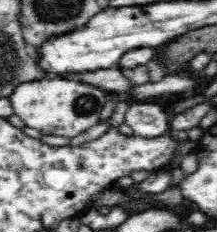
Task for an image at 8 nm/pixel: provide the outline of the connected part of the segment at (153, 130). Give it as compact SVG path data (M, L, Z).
M144 101L132 105L126 113L126 125L134 130L137 138L159 138L169 131L168 113L158 105L147 104Z

